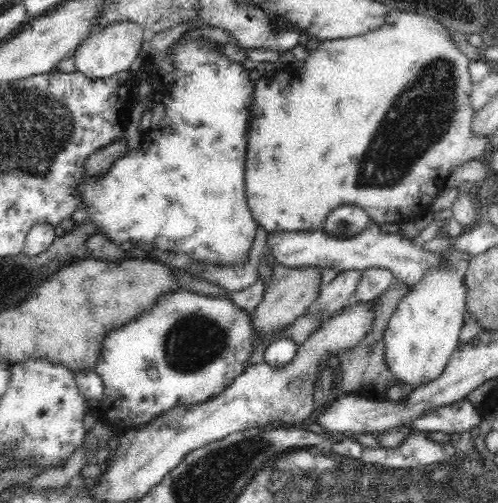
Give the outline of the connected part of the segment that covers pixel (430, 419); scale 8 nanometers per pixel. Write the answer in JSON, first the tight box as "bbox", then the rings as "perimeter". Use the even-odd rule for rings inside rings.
{"bbox":[411,398,481,435],"perimeter":[[[465,398],[416,418],[411,428],[419,433],[440,432],[451,435],[454,432],[462,433],[479,427],[481,421],[479,406]]]}

